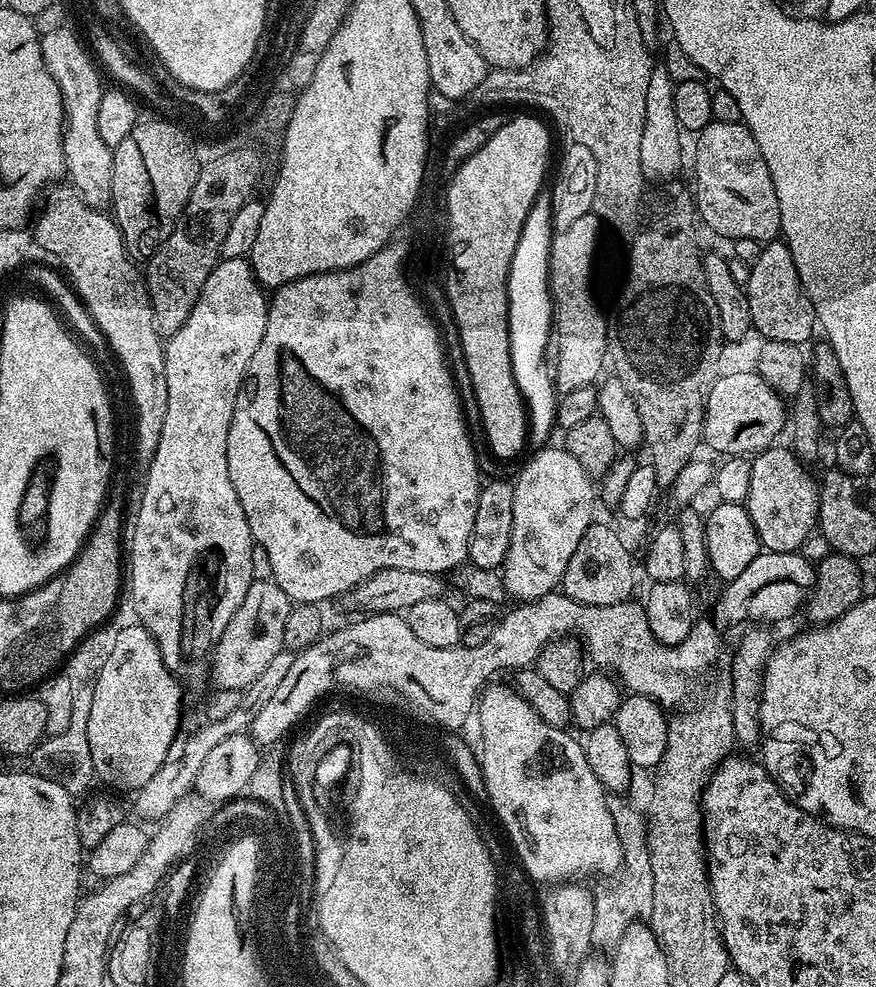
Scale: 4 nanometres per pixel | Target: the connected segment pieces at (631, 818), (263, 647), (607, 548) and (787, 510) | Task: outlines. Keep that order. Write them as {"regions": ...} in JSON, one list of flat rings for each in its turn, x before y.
{"regions":[[[612,794,608,796,608,809,614,818,614,826,618,830,618,838,622,842,622,858,620,871,611,881,612,889,595,897,596,913,594,914,594,934,592,943,597,949,615,949,622,934,632,924,651,917,654,906,654,870,650,870,650,850,646,835,646,816,624,800,623,795]],[[253,580,242,606,234,610,222,638,218,638,216,649,212,651,210,680,216,688,249,688,258,674,274,659,274,654,285,651,282,633,286,630,286,618,290,618,293,601,276,585,276,581]],[[592,523,586,534,582,534,582,542,578,542,578,550,574,550,564,571,564,595,574,598,574,602,590,606,610,606,633,599,632,587,636,584,638,568,632,565,634,553,626,548,624,542,625,537,619,536,610,525]],[[773,446,755,453,751,457,750,494,746,507,750,514,750,522,754,522,754,530,760,539,761,549,769,552,800,552,807,542,808,535,815,533,820,519,820,485,817,477,807,472,805,461,801,460,791,447]]]}

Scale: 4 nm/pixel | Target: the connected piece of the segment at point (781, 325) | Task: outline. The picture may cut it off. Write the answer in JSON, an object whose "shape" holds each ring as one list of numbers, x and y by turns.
{"shape":[[777,238,771,242,765,243,760,249,758,258,750,266,750,271,748,274,748,282,746,285,746,291,748,294,748,301,750,302,750,314,752,315,752,327,758,333,761,332,761,337,764,340,773,340,774,342,790,342,791,344,798,344,801,346,807,345,807,340,812,336,812,327,815,329,817,327,818,321,816,318,816,311,812,309,812,303,808,297,808,291,804,289,804,283,800,280,800,275,798,270,794,266,794,258,792,257,792,252,788,249,787,244,784,243,783,239]]}

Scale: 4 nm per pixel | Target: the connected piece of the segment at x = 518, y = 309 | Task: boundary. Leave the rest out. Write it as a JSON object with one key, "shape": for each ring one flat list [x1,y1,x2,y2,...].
{"shape":[[541,190,534,206,530,206,530,214,526,214,526,226,522,226,522,238,518,238,518,250,514,250,514,258,508,275,508,329,510,330,510,362,514,366,514,378,518,382,518,390,524,399,524,407,528,409,529,445,533,449,545,447,551,440,550,434,555,431,556,401,558,393,552,383,550,364,546,357,550,352,552,334,552,293,550,291,550,269,548,260,552,256,552,193]]}

